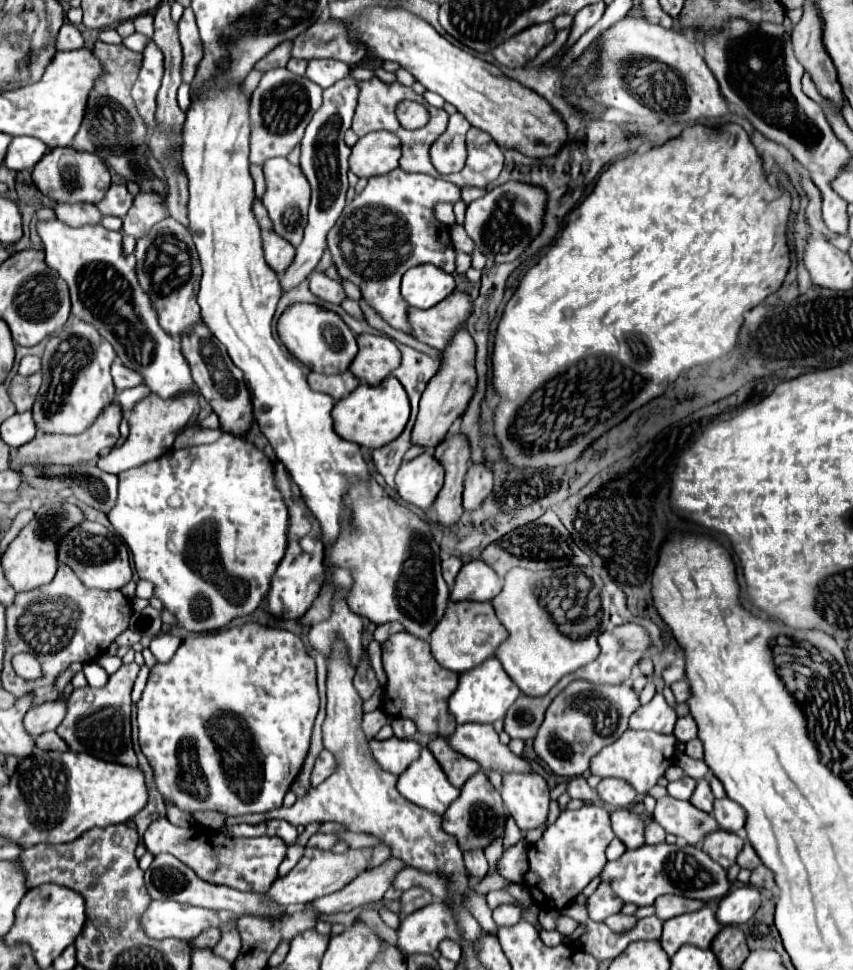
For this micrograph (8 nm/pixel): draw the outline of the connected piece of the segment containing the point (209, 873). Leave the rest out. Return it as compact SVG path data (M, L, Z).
M160 817L150 823L144 833L144 845L152 855L174 855L184 865L194 869L204 881L228 885L240 891L262 891L262 887L266 887L270 879L276 879L278 865L286 857L286 843L278 837L228 837L222 831L208 831L198 825L178 827L172 825L166 817Z

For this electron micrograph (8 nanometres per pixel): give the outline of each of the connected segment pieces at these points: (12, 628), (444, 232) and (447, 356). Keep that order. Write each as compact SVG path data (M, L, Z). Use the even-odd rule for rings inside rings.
M58 567L56 577L46 587L16 595L12 607L6 609L6 659L2 671L2 687L14 697L36 691L38 687L50 687L54 677L64 671L70 663L90 663L96 661L102 653L108 651L112 641L128 629L132 615L132 603L124 599L120 591L98 591L88 589L82 581L70 571L70 567ZM16 653L32 653L44 677L38 681L24 681L12 669L12 657Z
M400 167L382 177L368 179L368 185L362 193L358 193L342 211L340 219L328 233L328 249L332 253L334 265L342 279L352 281L360 287L364 301L374 307L392 327L410 333L406 323L406 301L400 295L400 279L402 275L422 263L432 263L446 273L454 273L454 245L450 239L450 229L434 219L434 205L438 201L456 203L460 199L460 189L444 179L434 179L424 173L406 173Z
M460 327L454 333L454 337L448 341L446 349L442 351L440 371L430 379L430 383L426 385L426 391L422 393L418 419L412 429L412 439L410 439L412 445L430 447L430 449L438 447L442 443L442 439L446 437L450 425L462 415L462 411L466 409L466 403L474 395L474 387L476 387L474 355L476 355L476 345L474 345L472 337L466 327Z

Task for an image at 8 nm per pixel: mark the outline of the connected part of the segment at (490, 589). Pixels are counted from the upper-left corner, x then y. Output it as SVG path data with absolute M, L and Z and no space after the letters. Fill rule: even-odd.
M482 559L470 561L458 573L458 579L450 591L452 601L492 601L502 591L502 579Z

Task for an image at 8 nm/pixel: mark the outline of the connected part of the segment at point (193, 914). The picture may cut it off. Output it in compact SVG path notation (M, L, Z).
M152 901L142 917L142 929L154 939L176 937L190 943L208 927L220 929L236 919L238 915L232 911L214 911L178 901Z

